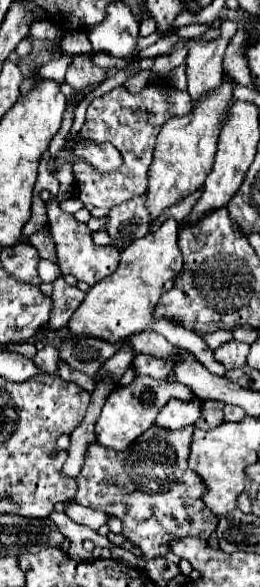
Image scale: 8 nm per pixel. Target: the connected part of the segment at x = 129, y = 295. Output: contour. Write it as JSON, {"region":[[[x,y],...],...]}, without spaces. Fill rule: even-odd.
{"region":[[[168,218],[156,234],[146,234],[138,242],[132,242],[120,258],[118,270],[110,274],[110,278],[104,278],[94,288],[88,290],[86,300],[80,304],[80,308],[72,314],[68,328],[72,334],[80,336],[94,336],[102,338],[106,342],[118,342],[122,338],[128,338],[138,332],[154,330],[170,340],[170,344],[178,348],[186,348],[196,354],[196,358],[214,374],[224,376],[226,368],[214,360],[212,350],[202,342],[194,340],[194,332],[176,332],[176,328],[164,320],[154,318],[154,306],[158,304],[162,296],[162,286],[168,280],[174,280],[178,272],[182,270],[182,252],[178,248],[178,222],[176,218]]]}

